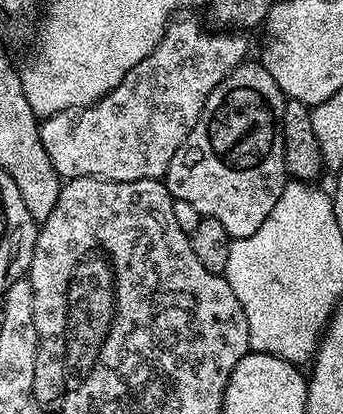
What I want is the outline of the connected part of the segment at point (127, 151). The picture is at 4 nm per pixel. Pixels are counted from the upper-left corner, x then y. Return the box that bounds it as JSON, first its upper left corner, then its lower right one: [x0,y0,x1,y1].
[38,16,249,182]

